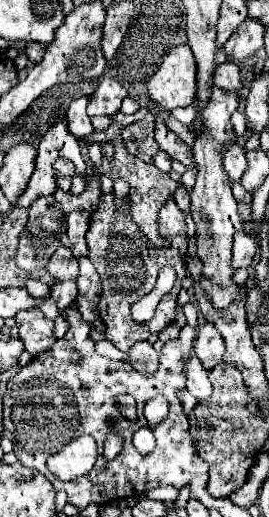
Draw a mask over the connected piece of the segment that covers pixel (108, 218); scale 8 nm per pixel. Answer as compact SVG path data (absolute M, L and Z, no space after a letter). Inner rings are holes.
M104 194L100 204L98 204L98 210L92 214L92 220L90 220L88 258L96 266L100 280L102 280L98 314L106 326L106 338L122 352L128 352L134 342L148 340L152 334L162 332L168 324L174 322L174 316L176 316L176 294L180 290L180 282L186 278L184 254L186 254L188 238L186 238L184 214L180 212L180 208L176 206L174 200L166 202L166 206L162 206L162 214L158 216L158 224L160 224L164 238L174 242L170 246L170 250L146 250L146 238L142 238L142 234L138 234L138 226L134 226L134 222L130 222L128 198L124 200L124 206L122 206L122 212L118 214L118 218L114 218L114 196ZM164 266L172 266L176 270L174 290L172 290L172 294L162 296L158 310L156 310L156 316L150 322L136 324L130 318L130 306L154 290L158 272Z

